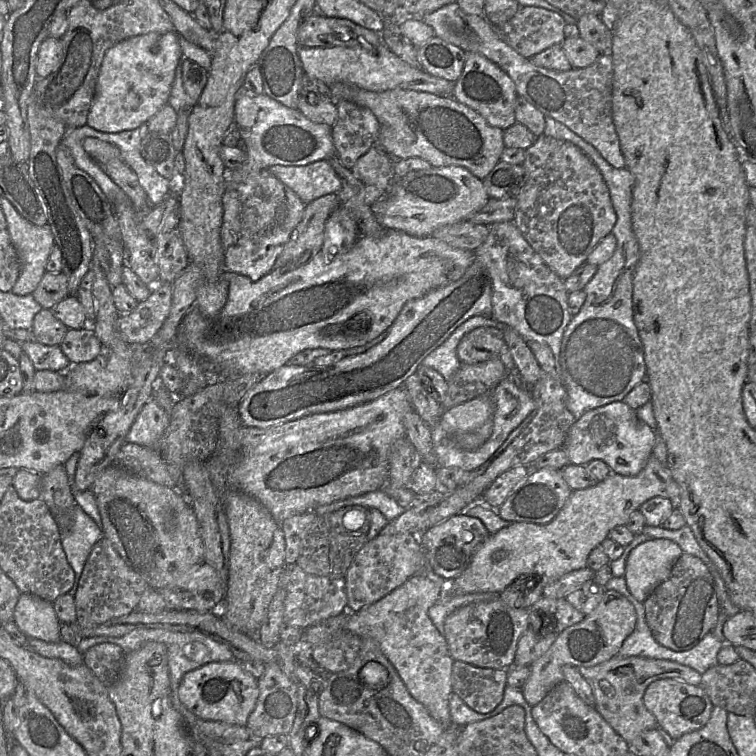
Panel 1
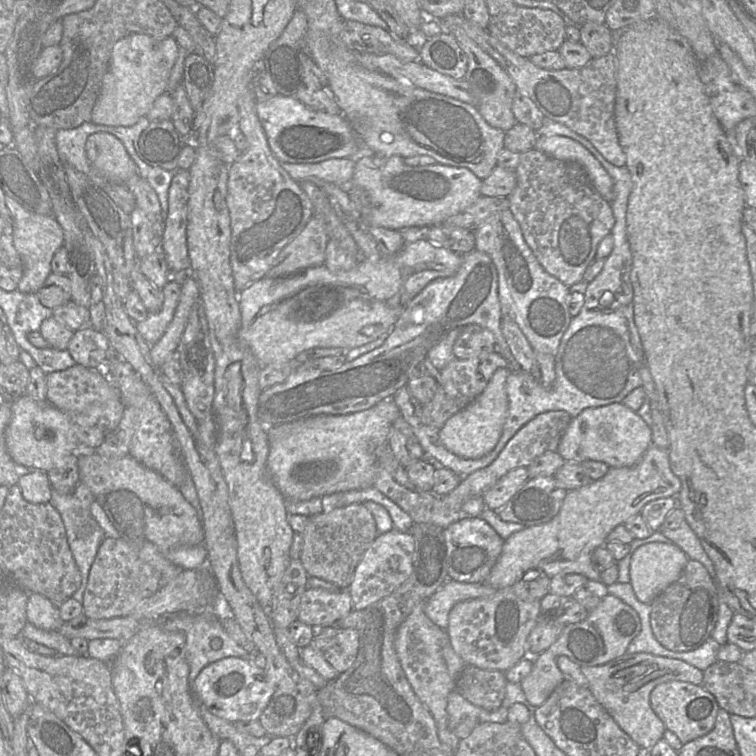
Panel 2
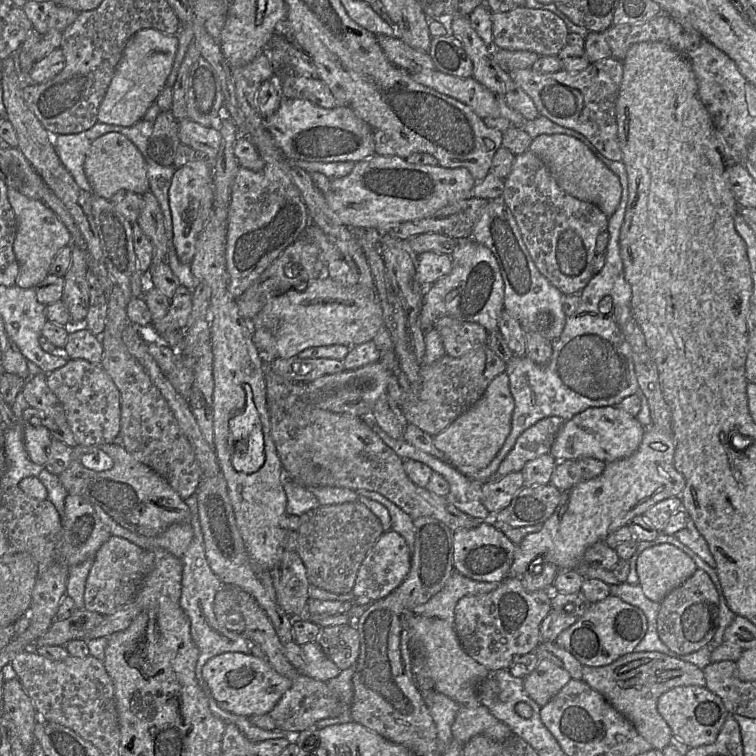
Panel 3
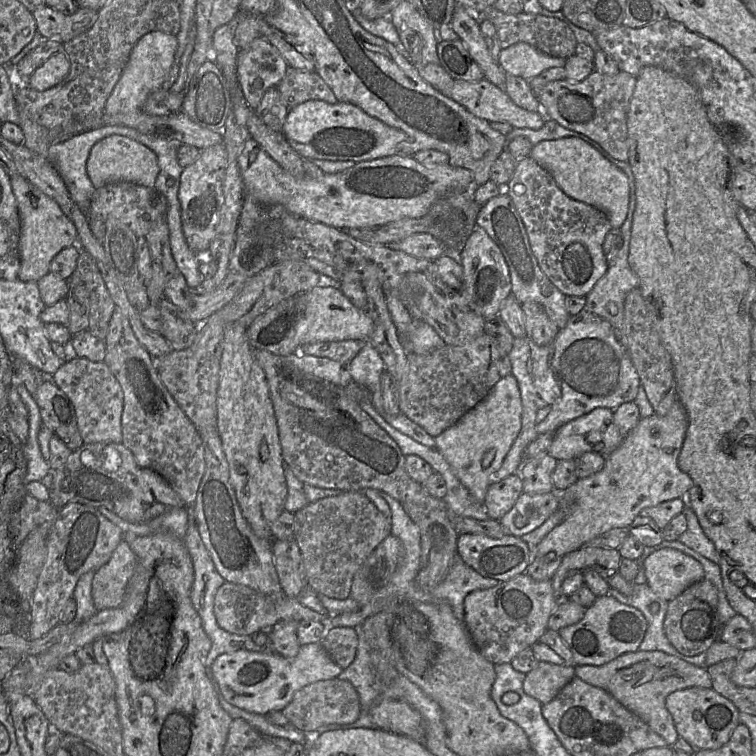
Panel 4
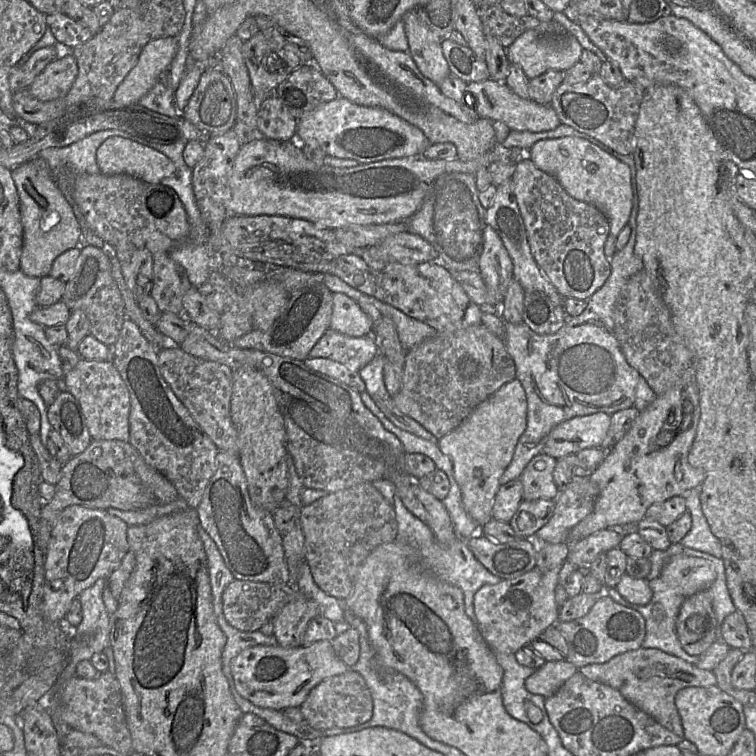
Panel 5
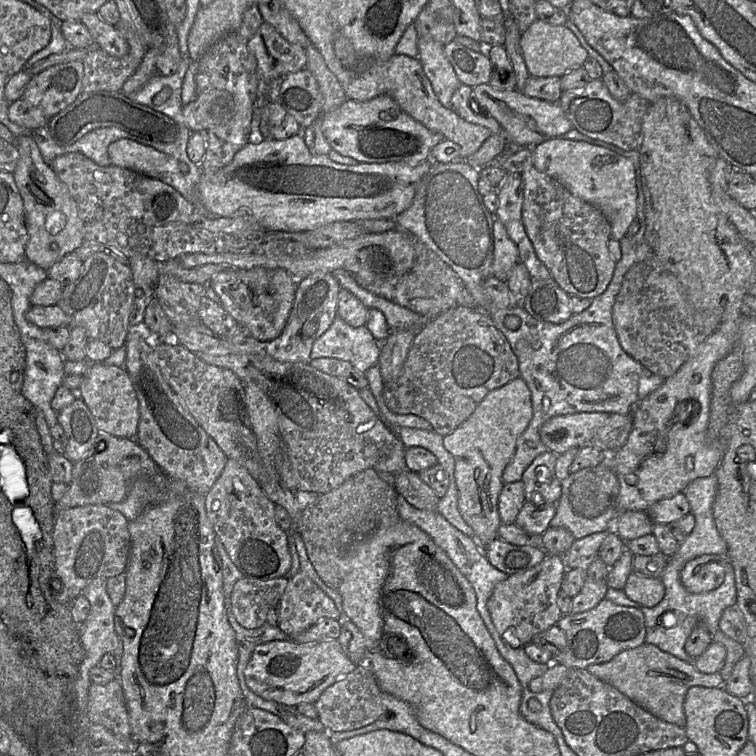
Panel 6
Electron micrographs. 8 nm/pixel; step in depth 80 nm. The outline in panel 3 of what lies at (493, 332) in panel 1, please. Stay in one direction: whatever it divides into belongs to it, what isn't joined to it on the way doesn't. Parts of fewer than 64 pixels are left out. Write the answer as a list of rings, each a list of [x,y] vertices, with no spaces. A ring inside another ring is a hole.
[[[445,316],[436,321],[434,328],[441,335],[446,354],[452,357],[487,345],[488,331],[475,322]]]

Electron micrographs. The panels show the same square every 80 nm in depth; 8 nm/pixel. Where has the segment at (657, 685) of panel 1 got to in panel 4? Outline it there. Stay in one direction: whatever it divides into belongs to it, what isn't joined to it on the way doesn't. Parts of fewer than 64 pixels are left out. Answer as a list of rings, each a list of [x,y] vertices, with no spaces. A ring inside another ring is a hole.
[[[689,687],[670,693],[665,701],[678,735],[694,749],[718,749],[726,744],[740,723],[737,707],[712,688]]]

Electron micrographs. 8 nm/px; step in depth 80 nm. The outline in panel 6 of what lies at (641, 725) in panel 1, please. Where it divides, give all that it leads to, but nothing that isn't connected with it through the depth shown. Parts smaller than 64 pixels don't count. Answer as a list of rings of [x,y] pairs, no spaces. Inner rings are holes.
[[[650,643],[620,652],[608,662],[591,664],[588,672],[606,682],[652,715],[666,722],[685,727],[684,699],[690,687],[723,687],[719,673],[703,673],[691,663],[662,651]]]

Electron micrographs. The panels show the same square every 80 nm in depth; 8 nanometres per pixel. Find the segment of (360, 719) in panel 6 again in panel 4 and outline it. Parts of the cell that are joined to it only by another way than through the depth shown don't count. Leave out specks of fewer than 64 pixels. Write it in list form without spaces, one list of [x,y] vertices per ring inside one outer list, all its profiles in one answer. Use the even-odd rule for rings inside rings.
[[[335,678],[314,682],[299,689],[282,713],[296,729],[316,732],[321,726],[355,722],[360,717],[361,705],[355,687],[347,680]]]

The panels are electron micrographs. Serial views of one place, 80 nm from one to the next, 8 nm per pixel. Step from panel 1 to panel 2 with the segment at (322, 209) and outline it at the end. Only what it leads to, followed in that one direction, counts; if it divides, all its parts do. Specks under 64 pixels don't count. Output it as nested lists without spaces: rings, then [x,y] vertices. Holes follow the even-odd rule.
[[[312,215],[301,233],[280,252],[265,277],[291,276],[322,265],[328,240],[324,224]]]

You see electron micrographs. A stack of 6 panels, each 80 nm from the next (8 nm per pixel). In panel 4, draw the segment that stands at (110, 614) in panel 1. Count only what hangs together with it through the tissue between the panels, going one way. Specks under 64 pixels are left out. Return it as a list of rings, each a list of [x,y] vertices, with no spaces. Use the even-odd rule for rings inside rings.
[[[126,539],[118,544],[111,558],[95,571],[91,594],[98,611],[118,607],[137,566],[136,554]]]

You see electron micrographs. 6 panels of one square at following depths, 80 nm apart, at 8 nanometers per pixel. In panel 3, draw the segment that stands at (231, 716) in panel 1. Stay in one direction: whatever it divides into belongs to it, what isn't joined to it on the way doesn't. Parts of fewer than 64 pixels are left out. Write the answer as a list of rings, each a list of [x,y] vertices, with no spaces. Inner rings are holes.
[[[229,652],[211,658],[202,668],[202,681],[218,707],[230,713],[252,717],[268,714],[290,688],[290,679],[274,670],[266,659]]]

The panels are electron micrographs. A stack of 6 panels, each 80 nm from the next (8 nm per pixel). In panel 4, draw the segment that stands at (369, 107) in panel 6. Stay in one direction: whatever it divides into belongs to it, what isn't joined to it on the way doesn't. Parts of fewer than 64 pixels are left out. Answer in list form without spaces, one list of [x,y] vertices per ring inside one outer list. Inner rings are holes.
[[[308,100],[290,108],[281,133],[302,158],[352,160],[354,162],[374,160],[398,154],[397,146],[406,138],[401,130],[390,127],[377,118],[368,115],[357,105],[339,101],[330,104],[323,100]]]

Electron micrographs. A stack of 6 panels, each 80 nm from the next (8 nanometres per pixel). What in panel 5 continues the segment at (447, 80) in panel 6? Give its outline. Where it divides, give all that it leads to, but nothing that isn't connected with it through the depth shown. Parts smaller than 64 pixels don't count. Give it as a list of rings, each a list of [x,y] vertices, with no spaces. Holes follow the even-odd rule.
[[[412,11],[403,15],[409,50],[419,71],[434,84],[439,86],[450,74],[448,63],[441,49],[441,40],[425,26]]]

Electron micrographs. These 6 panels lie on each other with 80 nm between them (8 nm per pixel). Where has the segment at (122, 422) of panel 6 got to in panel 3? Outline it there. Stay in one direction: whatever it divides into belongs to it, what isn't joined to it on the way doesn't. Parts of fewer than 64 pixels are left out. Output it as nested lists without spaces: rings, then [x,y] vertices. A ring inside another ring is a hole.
[[[69,359],[63,367],[48,373],[46,382],[64,408],[68,425],[77,445],[90,446],[116,442],[121,429],[120,392],[100,364],[94,364],[84,359]]]

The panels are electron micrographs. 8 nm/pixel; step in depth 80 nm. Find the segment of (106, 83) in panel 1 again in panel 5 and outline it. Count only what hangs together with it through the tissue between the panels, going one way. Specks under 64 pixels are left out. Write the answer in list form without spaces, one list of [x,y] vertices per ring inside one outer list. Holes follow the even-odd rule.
[[[162,37],[148,42],[136,65],[117,87],[112,107],[125,107],[139,100],[155,85],[170,66],[177,49],[175,37]]]

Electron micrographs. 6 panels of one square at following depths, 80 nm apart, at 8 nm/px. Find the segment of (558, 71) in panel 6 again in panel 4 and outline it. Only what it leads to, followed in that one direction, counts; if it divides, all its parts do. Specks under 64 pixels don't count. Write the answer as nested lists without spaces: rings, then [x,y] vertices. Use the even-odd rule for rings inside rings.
[[[525,42],[501,49],[498,65],[505,74],[530,80],[552,67],[563,67],[566,59],[542,53]]]

